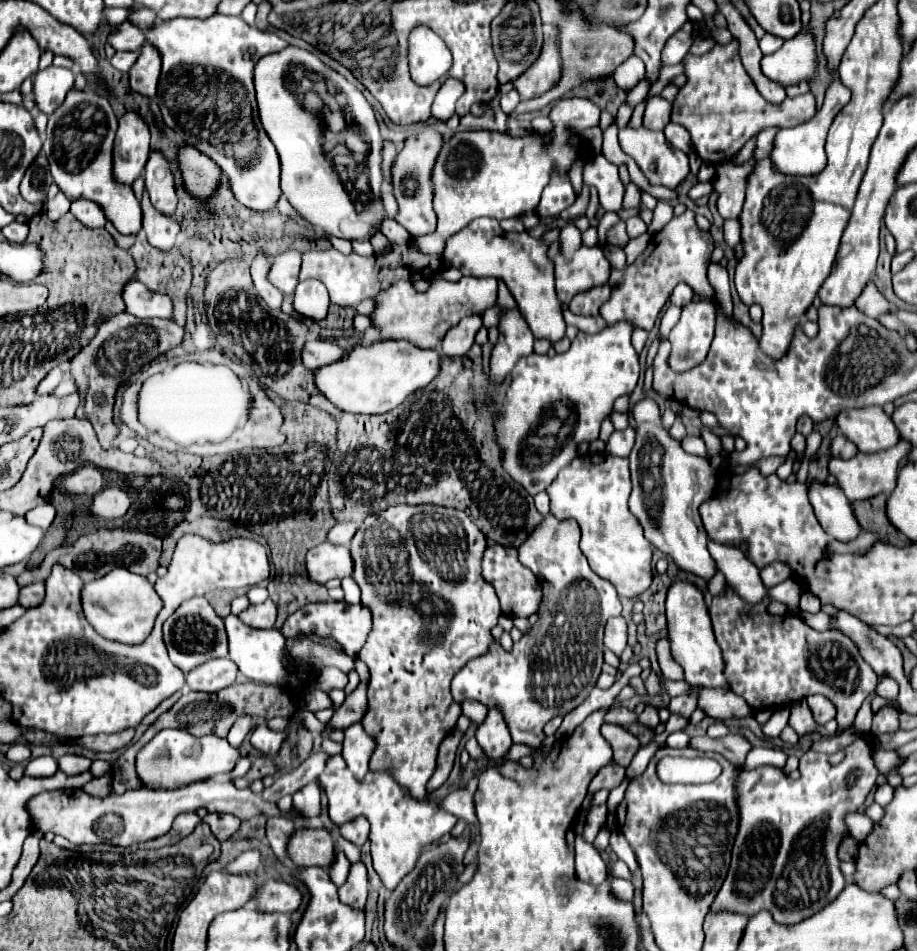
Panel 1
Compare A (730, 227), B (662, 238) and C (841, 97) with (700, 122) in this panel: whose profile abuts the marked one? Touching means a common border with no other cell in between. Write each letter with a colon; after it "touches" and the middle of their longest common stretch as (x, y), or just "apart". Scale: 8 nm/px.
A: apart
B: apart
C: touches (800, 123)

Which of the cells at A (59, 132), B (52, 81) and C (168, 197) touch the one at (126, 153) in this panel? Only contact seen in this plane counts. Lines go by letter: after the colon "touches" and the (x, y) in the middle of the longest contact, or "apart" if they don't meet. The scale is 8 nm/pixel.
A: touches (112, 157)
B: apart
C: touches (146, 163)

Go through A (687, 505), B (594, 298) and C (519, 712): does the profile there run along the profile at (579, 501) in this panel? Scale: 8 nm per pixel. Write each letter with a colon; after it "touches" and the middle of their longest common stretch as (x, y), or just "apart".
A: touches (629, 508)
B: apart
C: touches (583, 552)

